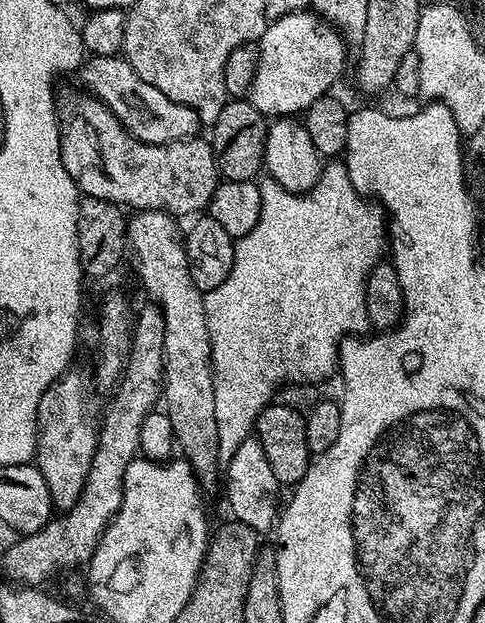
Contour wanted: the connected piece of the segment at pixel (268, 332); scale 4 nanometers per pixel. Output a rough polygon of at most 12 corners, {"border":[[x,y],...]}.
{"border":[[330,163],[202,298],[218,459],[335,376],[388,221]]}

